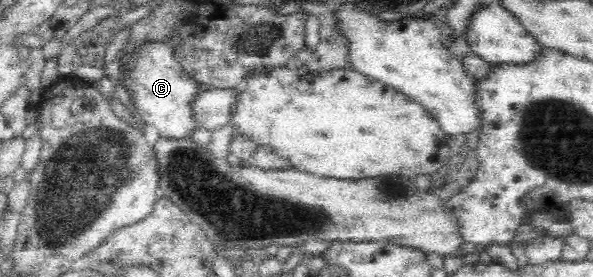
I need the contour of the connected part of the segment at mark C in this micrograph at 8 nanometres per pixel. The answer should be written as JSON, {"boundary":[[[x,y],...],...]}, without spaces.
{"boundary":[[[161,42],[149,44],[147,48],[140,48],[133,53],[129,61],[129,74],[125,81],[120,81],[126,90],[133,92],[133,103],[135,103],[135,110],[138,119],[142,121],[142,125],[151,125],[157,128],[160,137],[173,140],[189,140],[191,139],[192,132],[200,128],[198,122],[194,117],[194,106],[192,104],[198,97],[197,79],[191,77],[189,73],[185,73],[185,69],[181,67],[179,62],[175,61],[173,49]]]}

